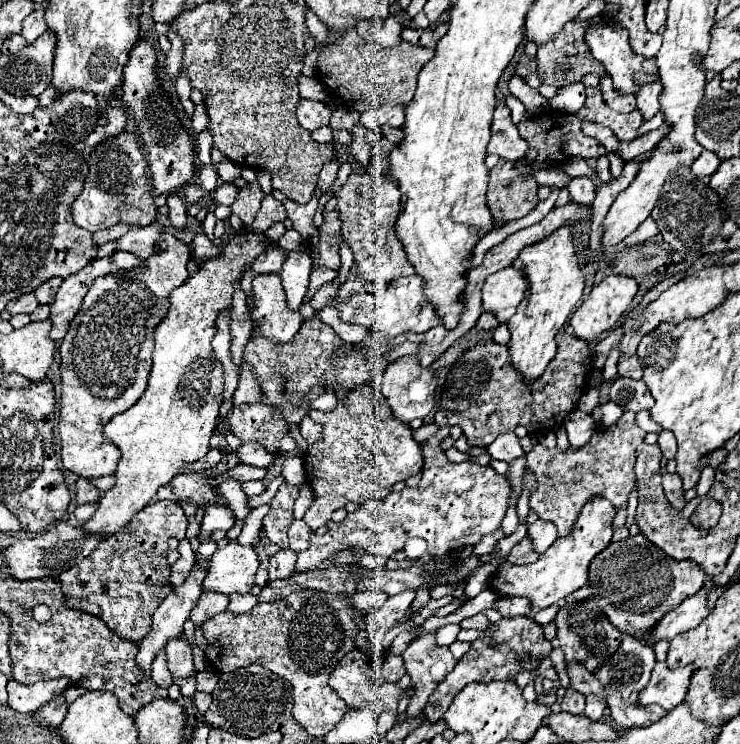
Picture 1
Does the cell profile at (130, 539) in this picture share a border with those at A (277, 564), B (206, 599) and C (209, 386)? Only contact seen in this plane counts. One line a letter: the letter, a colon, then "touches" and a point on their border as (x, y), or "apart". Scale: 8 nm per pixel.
A: apart
B: apart
C: touches (131, 519)

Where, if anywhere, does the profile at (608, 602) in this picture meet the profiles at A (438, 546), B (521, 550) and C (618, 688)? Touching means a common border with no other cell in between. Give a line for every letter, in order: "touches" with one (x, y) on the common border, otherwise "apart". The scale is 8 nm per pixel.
A: apart
B: apart
C: touches (633, 636)

